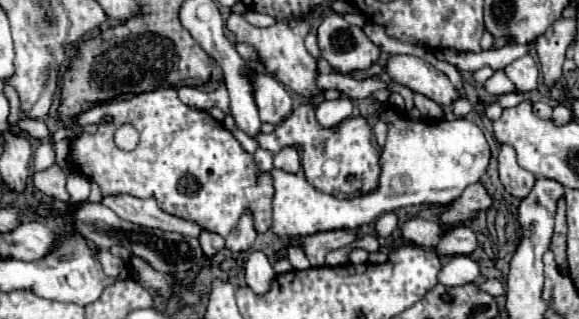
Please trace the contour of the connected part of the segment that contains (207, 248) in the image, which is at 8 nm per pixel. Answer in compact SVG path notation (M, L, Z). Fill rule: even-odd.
M204 231L200 235L200 243L202 243L202 249L208 257L216 255L220 249L224 249L224 237L220 237L218 233L212 233L212 231Z

